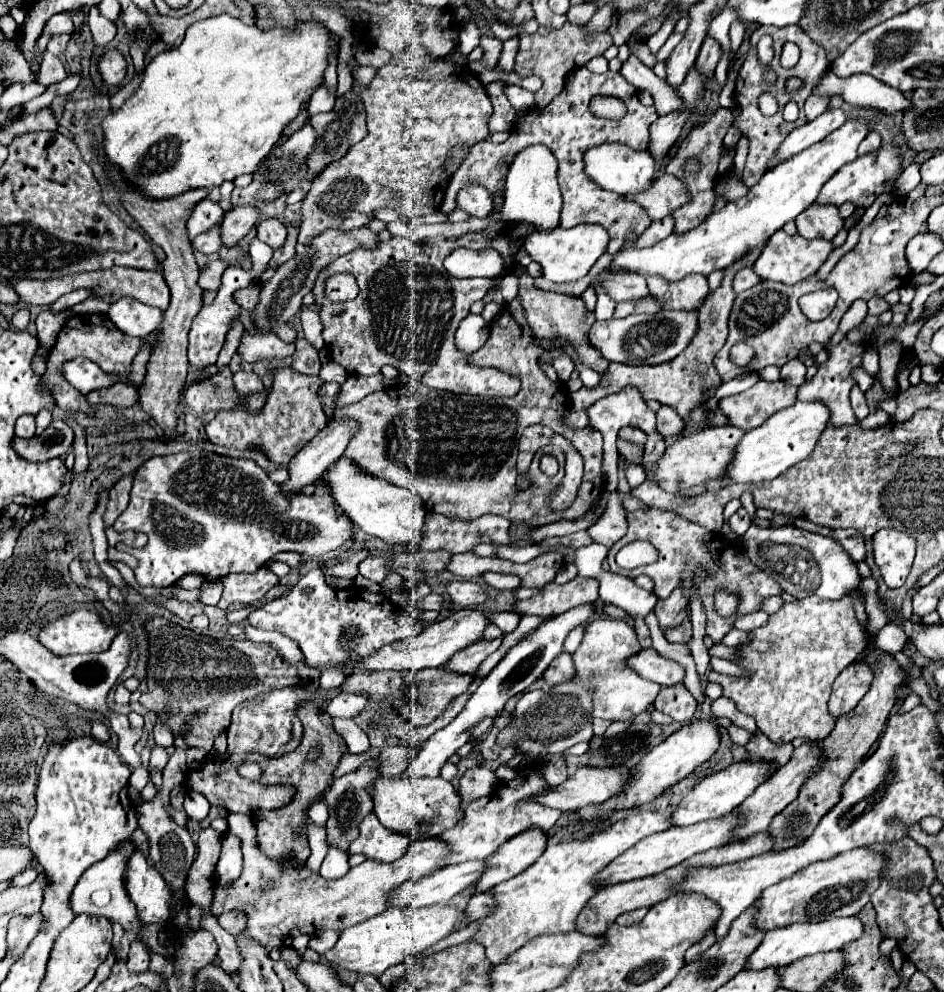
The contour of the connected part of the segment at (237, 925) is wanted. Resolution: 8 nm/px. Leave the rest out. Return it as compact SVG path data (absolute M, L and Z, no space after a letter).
M224 912L218 916L218 922L224 930L228 930L230 934L238 934L242 928L246 928L246 916L242 912Z

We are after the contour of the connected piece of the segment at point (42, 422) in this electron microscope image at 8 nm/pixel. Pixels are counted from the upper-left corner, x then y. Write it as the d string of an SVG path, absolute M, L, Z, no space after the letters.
M42 409L36 416L36 431L35 436L40 436L42 432L50 425L52 421L52 412L47 409Z

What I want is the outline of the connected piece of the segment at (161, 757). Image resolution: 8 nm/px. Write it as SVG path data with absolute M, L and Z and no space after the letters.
M154 746L152 749L152 756L149 760L148 771L156 769L160 772L164 769L169 759L167 759L166 750L162 746Z

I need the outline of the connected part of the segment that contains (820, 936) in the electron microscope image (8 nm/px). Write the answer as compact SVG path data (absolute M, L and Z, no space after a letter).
M846 916L846 918L830 918L824 922L796 922L792 926L784 926L782 930L768 930L762 944L754 950L754 954L748 958L746 968L760 970L766 966L788 966L790 962L818 954L818 952L830 952L830 950L840 950L842 946L858 940L864 932L864 924L858 916Z

